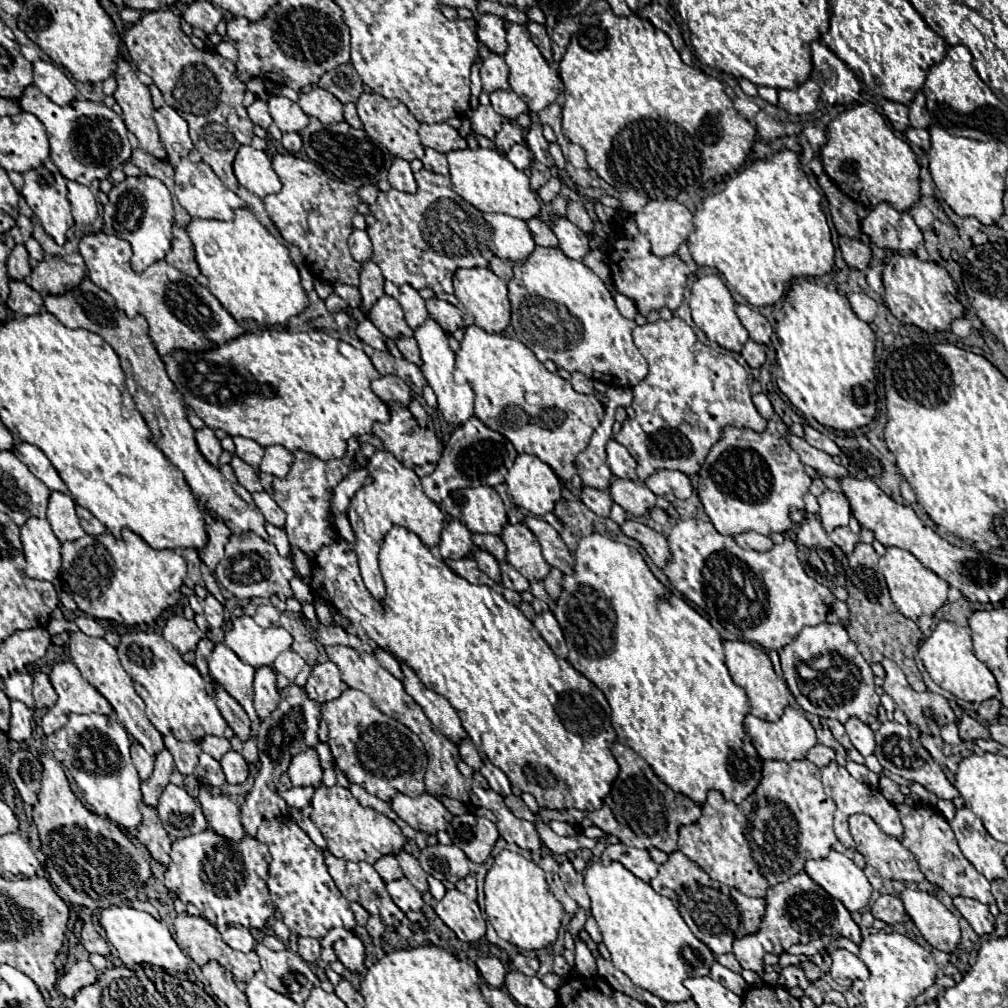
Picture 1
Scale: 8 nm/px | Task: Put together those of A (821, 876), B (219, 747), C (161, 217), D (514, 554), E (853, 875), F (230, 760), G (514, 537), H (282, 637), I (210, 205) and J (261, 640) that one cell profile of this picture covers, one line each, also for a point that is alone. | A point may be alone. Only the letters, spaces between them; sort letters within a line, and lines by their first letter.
A E
B
C
D G
F
H J
I

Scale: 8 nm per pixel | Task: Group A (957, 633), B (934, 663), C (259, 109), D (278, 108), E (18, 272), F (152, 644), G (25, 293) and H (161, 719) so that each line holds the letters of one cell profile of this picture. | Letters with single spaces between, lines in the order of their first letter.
A B
C
D
E
F H
G

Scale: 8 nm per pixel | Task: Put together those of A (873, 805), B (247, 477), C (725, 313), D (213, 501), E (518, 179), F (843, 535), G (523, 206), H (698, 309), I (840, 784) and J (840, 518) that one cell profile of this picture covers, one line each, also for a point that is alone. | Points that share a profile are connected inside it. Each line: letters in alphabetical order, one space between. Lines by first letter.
A I
B
C H
D
E G
F
J

